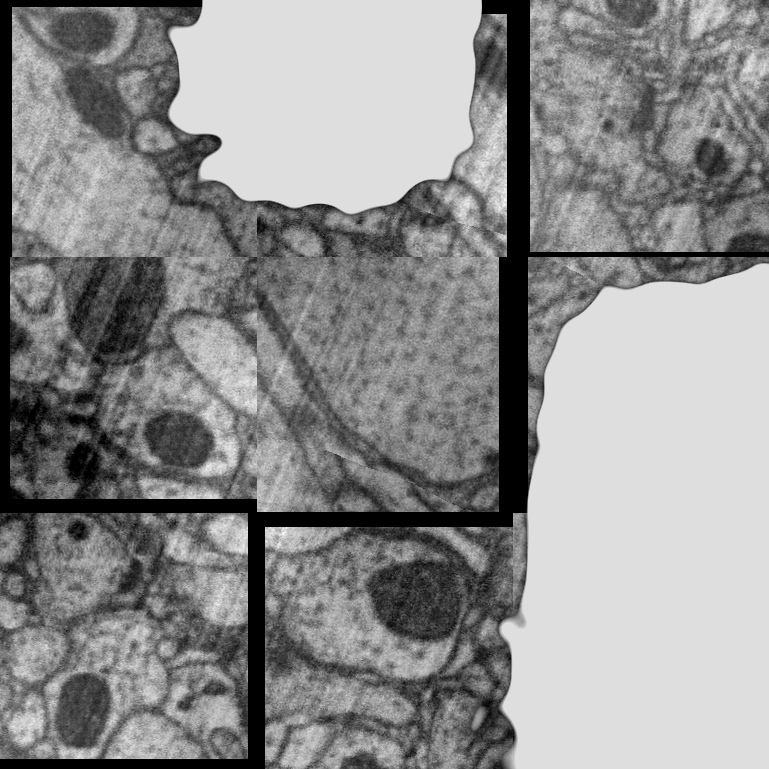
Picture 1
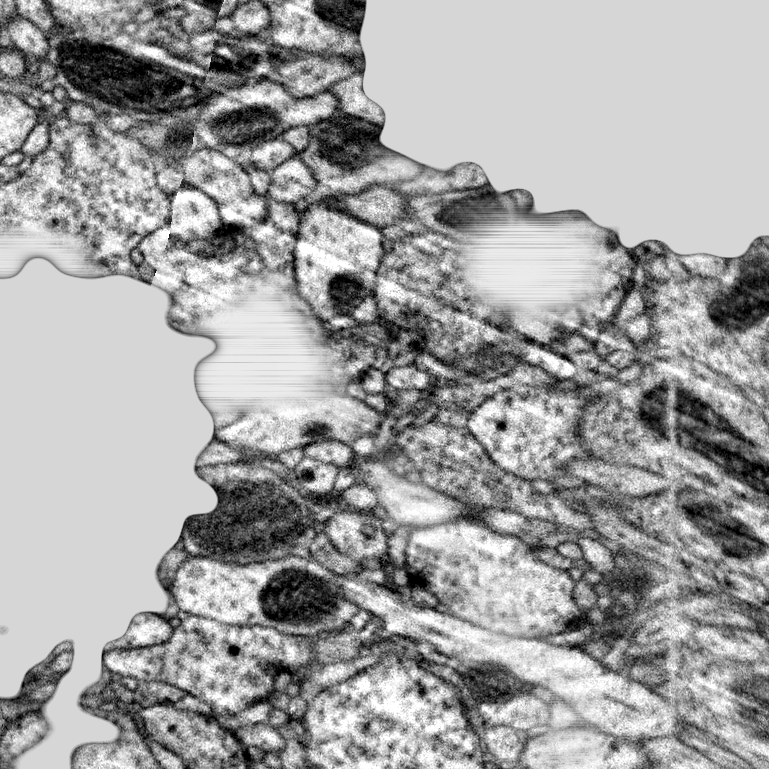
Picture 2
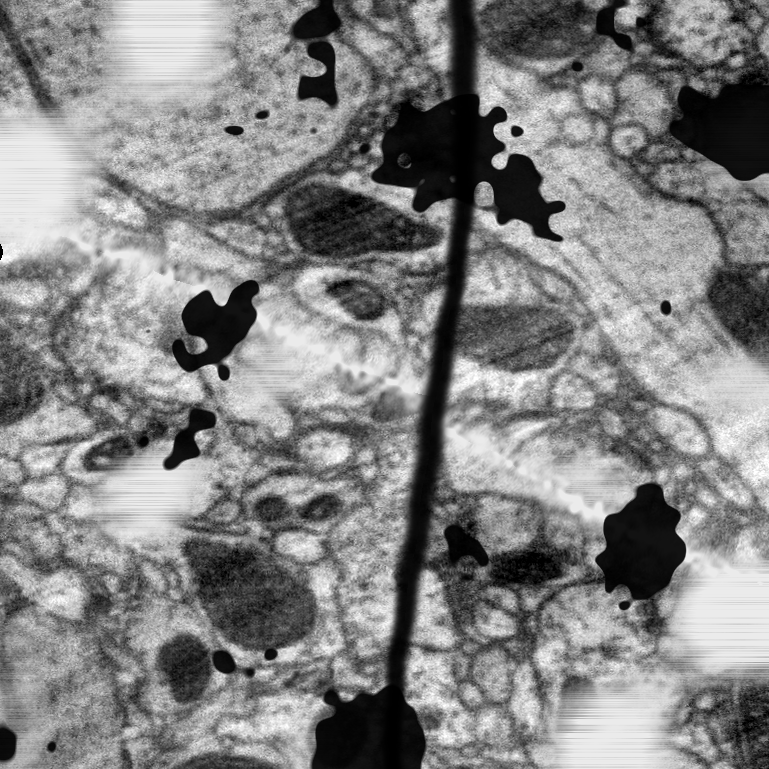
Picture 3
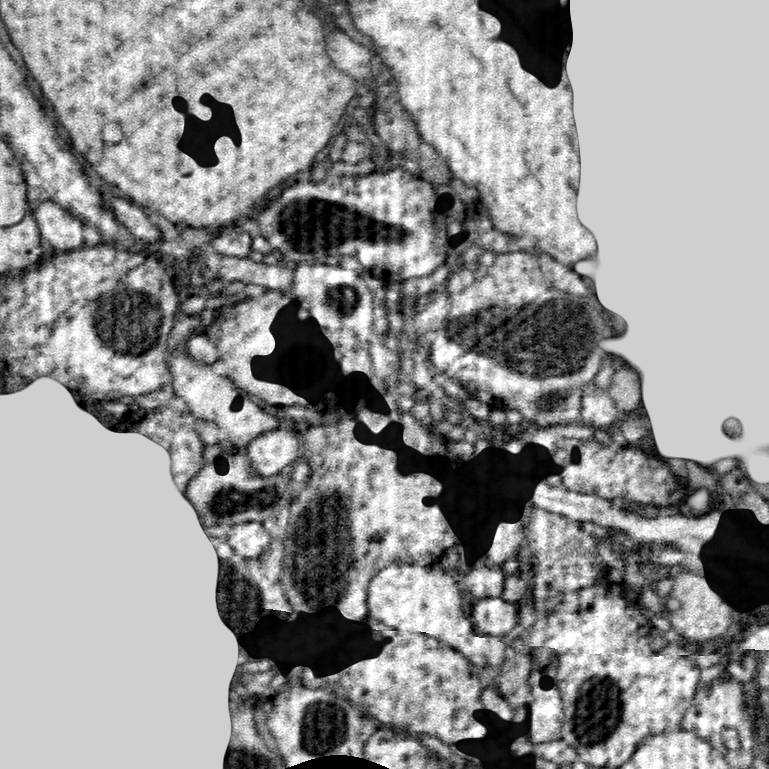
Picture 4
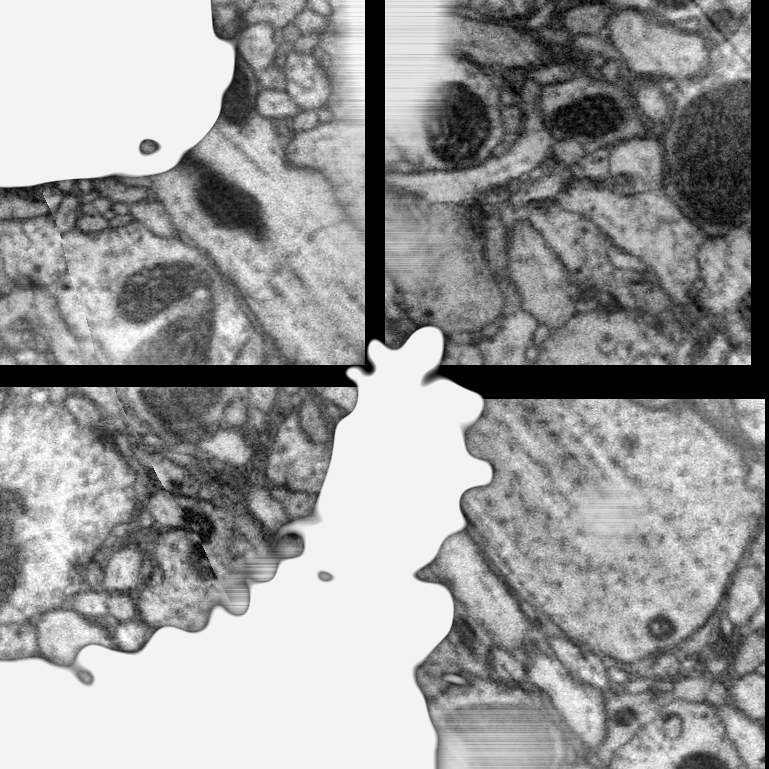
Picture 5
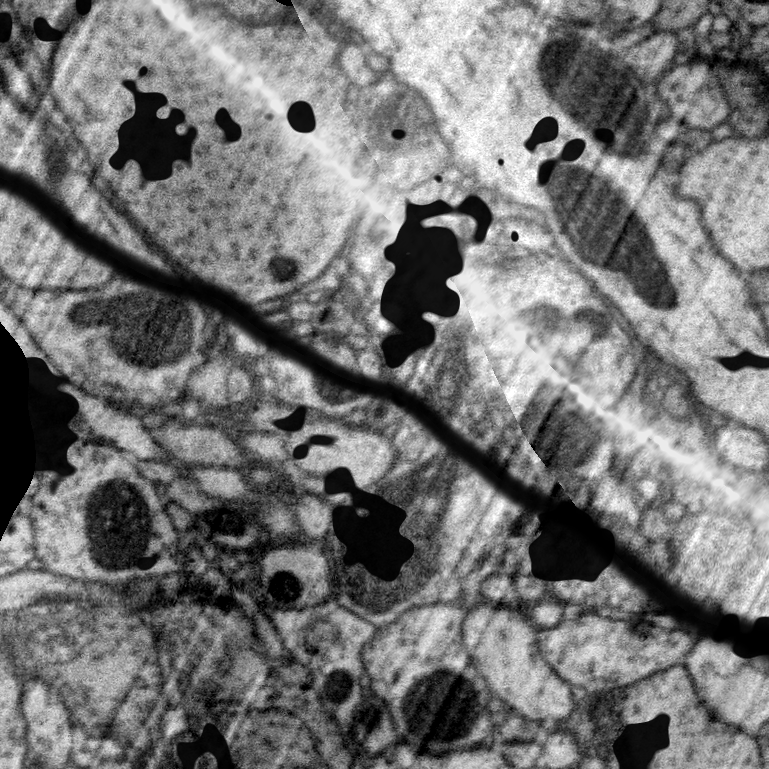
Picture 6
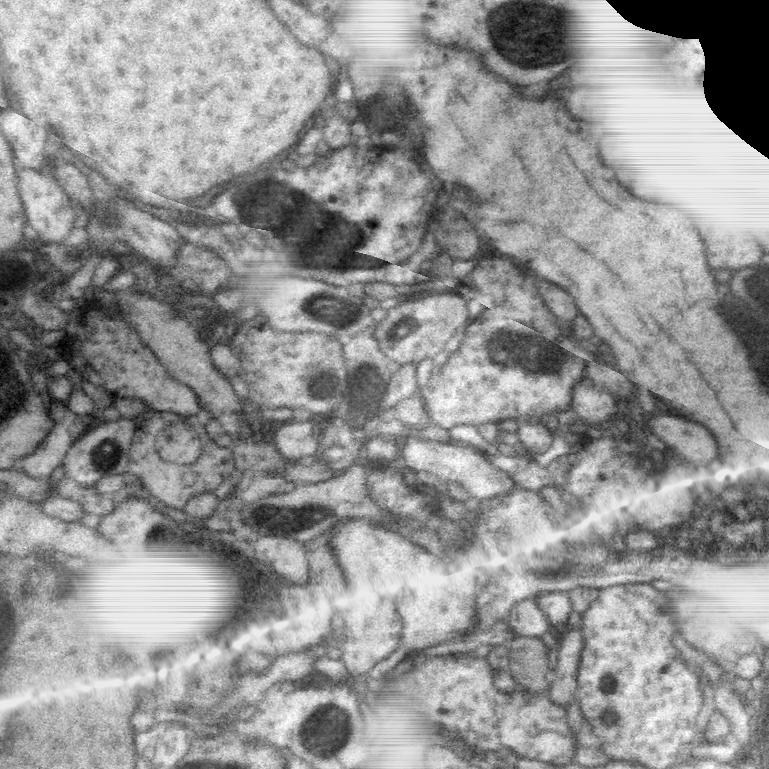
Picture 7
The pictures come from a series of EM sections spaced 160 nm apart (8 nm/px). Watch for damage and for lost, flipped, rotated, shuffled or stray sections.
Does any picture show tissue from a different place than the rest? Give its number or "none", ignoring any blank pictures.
2

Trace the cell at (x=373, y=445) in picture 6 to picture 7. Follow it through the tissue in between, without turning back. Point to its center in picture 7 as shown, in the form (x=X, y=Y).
(x=178, y=346)

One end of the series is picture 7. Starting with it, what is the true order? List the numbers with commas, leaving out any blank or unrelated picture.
7, 3, 4, 1, 5, 6

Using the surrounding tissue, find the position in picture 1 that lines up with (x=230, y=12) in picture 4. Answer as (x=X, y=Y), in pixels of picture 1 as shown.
(x=467, y=261)

